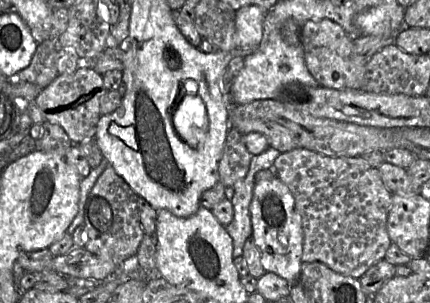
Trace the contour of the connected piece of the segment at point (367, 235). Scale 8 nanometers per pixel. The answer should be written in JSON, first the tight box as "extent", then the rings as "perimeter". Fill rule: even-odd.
{"extent":[273,148,392,279],"perimeter":[[[304,148],[280,153],[273,169],[276,176],[289,188],[295,200],[303,227],[302,261],[318,261],[337,273],[358,279],[373,265],[385,258],[392,241],[387,232],[388,212],[392,193],[381,180],[377,168],[361,157],[329,157]]]}

